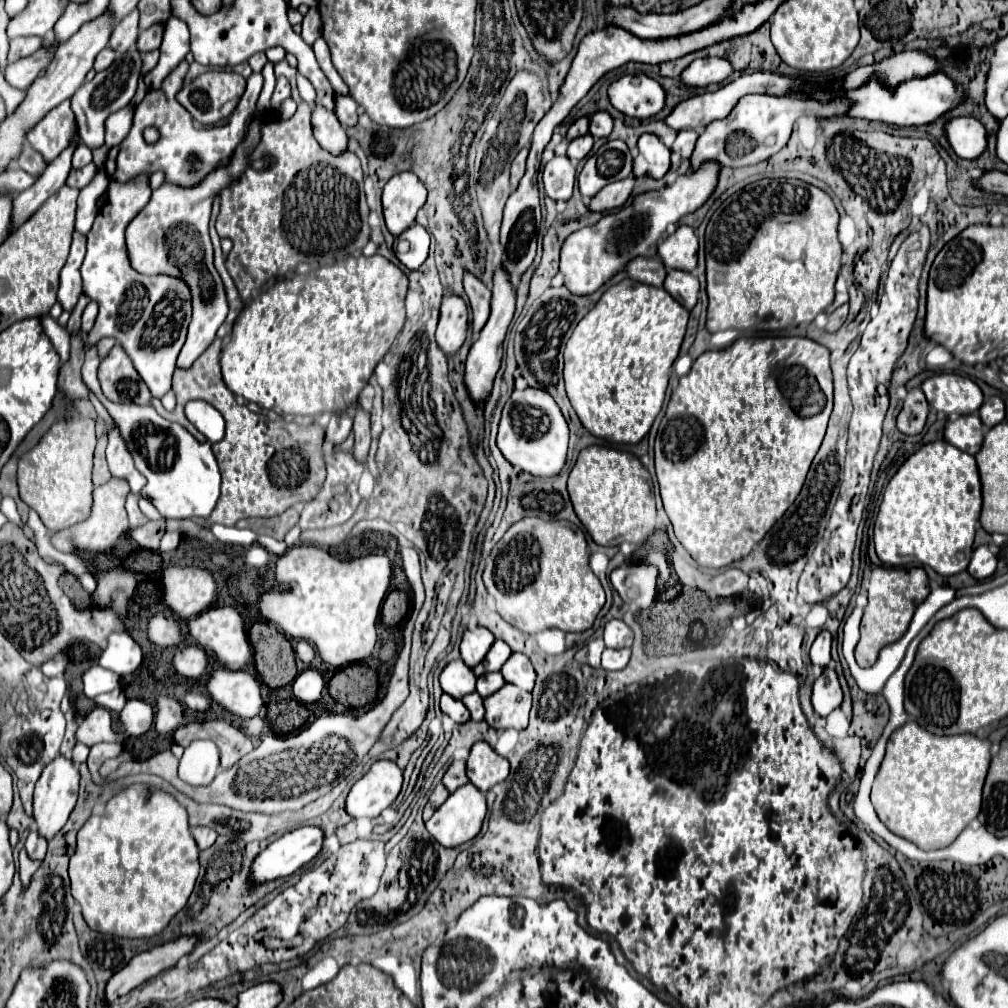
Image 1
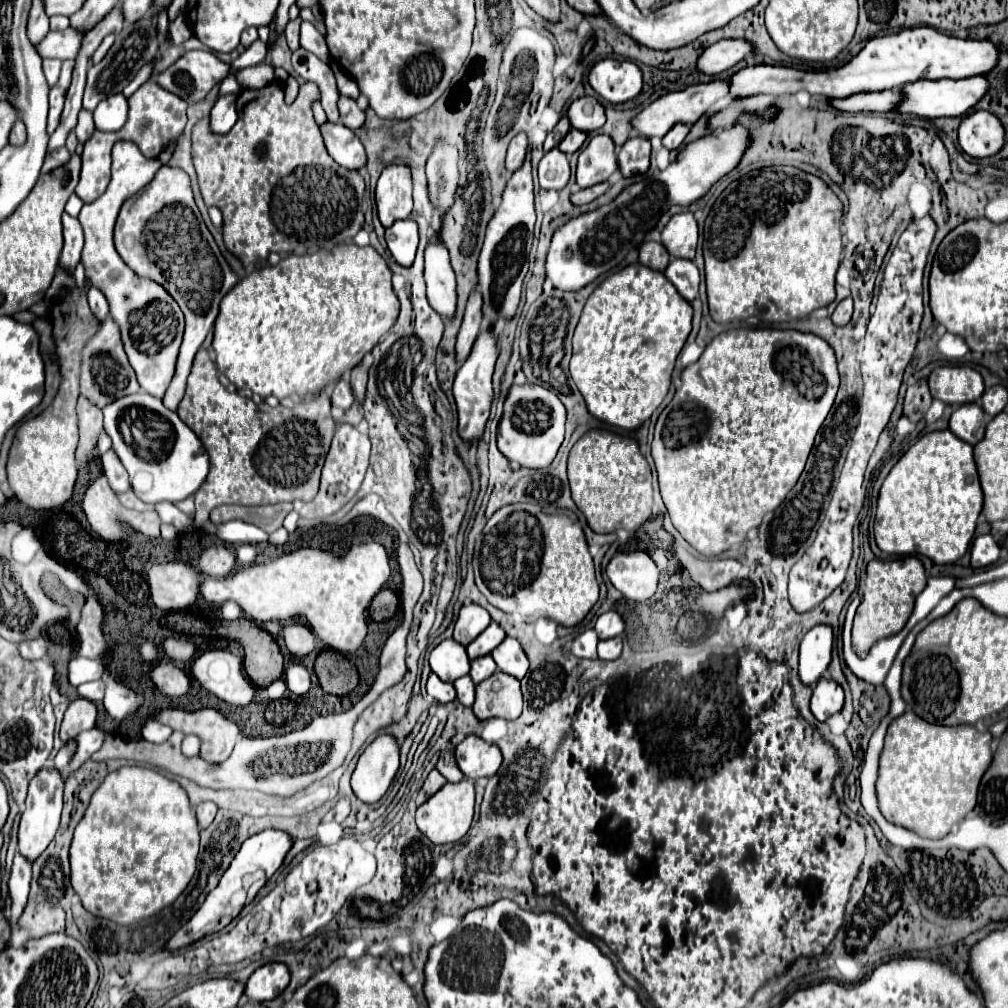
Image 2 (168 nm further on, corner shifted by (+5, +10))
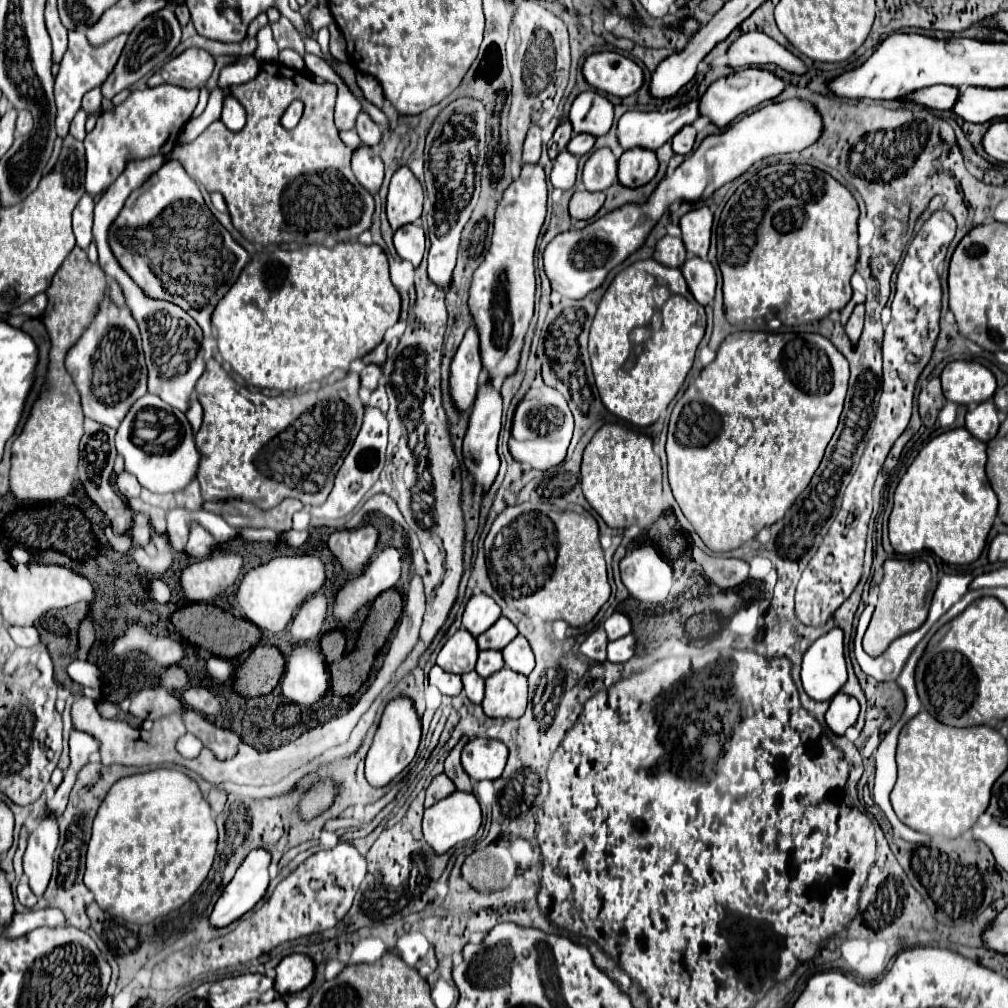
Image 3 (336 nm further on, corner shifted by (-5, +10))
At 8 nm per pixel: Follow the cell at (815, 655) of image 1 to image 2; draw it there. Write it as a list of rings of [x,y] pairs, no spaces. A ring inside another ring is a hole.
[[[817,625],[803,637],[799,647],[799,679],[803,685],[817,685],[831,663],[831,651],[833,631],[829,625]]]

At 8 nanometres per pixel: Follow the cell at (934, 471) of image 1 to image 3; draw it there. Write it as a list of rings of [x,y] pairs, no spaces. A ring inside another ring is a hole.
[[[963,427],[951,429],[931,439],[921,449],[921,453],[909,465],[909,469],[905,471],[905,475],[901,477],[895,489],[895,503],[889,515],[889,541],[895,553],[909,555],[909,553],[919,553],[919,551],[933,551],[945,563],[953,563],[953,565],[973,563],[981,555],[987,543],[987,535],[997,515],[997,495],[987,481],[985,461],[987,461],[985,443],[977,441]]]

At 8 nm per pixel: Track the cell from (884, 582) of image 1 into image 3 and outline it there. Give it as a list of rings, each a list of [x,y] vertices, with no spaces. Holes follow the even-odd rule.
[[[887,559],[883,569],[885,575],[879,585],[879,603],[875,607],[871,623],[863,637],[863,649],[871,657],[881,655],[889,647],[889,643],[895,641],[897,637],[919,629],[927,619],[927,611],[933,595],[931,591],[933,571],[929,563],[921,559]]]

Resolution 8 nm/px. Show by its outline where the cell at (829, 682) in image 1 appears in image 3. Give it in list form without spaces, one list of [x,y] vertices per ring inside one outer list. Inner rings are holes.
[[[839,691],[829,701],[829,709],[827,709],[825,721],[827,721],[829,729],[835,735],[843,735],[845,729],[851,727],[857,721],[857,715],[859,715],[859,703],[857,703],[857,699]]]

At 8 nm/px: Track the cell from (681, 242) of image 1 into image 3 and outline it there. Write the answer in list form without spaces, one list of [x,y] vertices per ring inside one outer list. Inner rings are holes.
[[[707,207],[689,211],[681,217],[681,239],[689,255],[707,259],[711,225],[713,225],[713,215]]]

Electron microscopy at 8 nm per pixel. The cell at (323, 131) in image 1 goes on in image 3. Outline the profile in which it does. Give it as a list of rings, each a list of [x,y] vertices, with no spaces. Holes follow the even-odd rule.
[[[359,145],[353,151],[351,157],[351,169],[357,177],[357,181],[369,189],[371,193],[379,191],[381,181],[383,181],[383,161],[379,155],[375,155],[375,151],[367,145]]]

